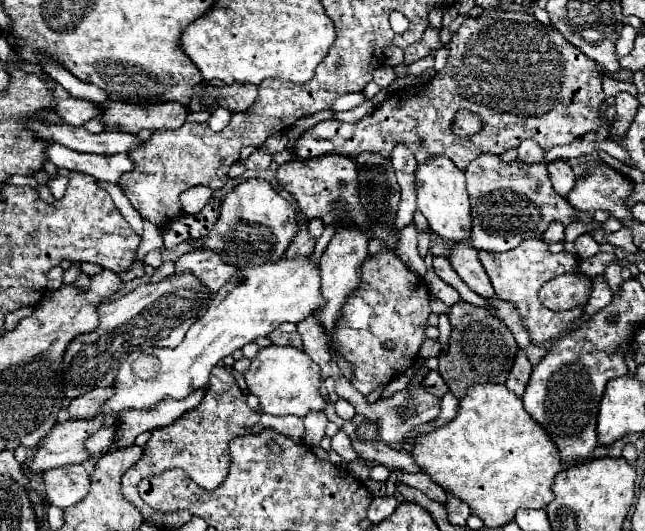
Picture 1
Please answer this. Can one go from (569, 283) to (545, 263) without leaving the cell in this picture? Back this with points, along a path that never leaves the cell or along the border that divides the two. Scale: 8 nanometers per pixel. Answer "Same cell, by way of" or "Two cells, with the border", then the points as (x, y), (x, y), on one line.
Two cells, with the border (576, 272), (562, 274), (561, 276), (556, 276), (553, 280), (548, 280), (542, 286), (542, 289), (539, 291), (539, 294)

